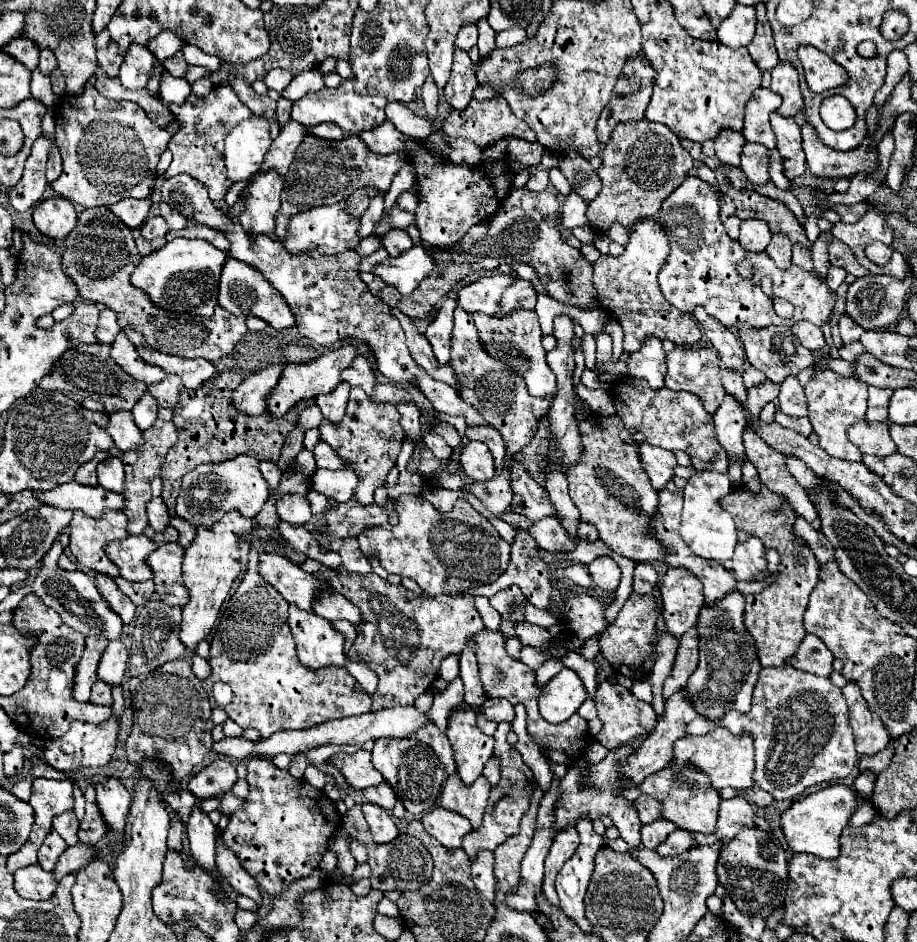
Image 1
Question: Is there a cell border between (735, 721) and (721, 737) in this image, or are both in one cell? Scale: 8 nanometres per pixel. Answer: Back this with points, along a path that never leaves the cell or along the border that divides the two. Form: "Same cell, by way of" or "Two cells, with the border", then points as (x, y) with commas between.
Two cells, with the border (688, 735), (705, 735), (719, 727), (727, 728), (727, 730), (736, 735), (744, 731), (753, 735), (755, 747), (754, 781)

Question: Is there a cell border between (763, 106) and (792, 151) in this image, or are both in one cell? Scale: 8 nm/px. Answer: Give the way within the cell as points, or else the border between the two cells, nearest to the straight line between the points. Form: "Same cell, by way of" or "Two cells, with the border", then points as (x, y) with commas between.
Two cells, with the border (777, 111), (773, 112), (770, 115), (770, 121), (776, 138), (777, 150)

